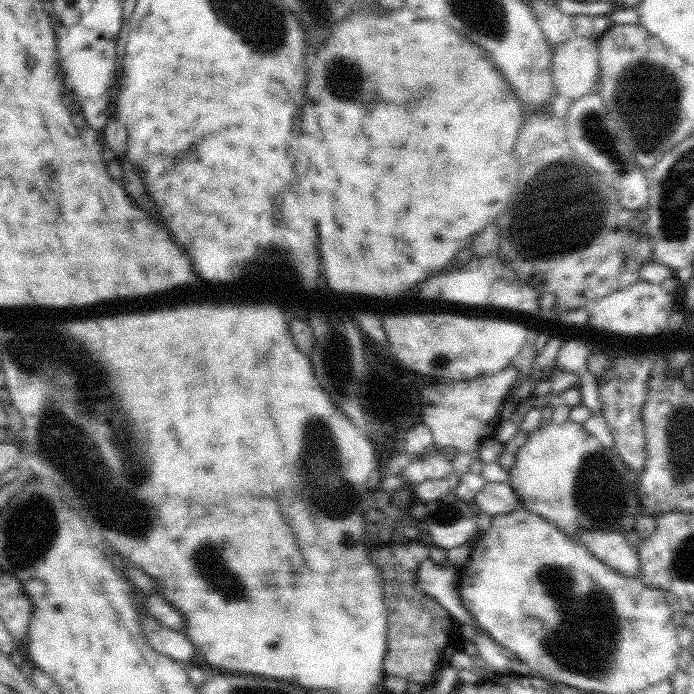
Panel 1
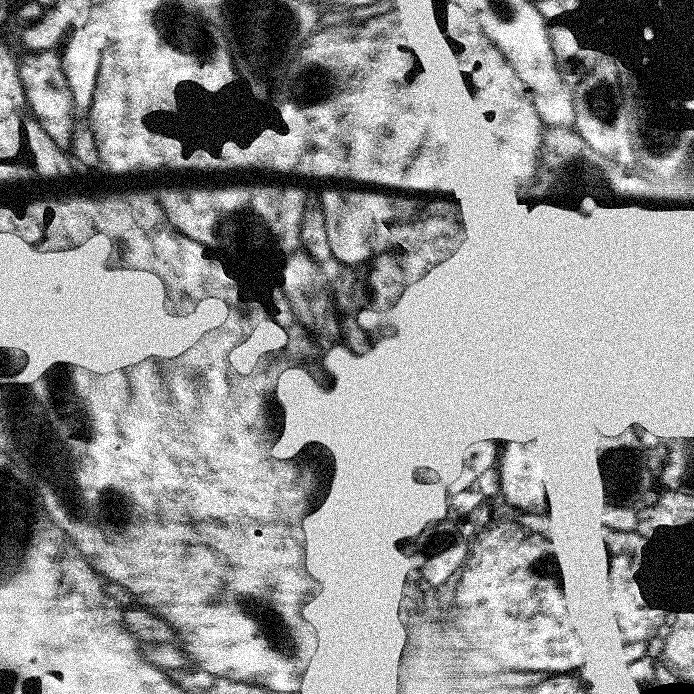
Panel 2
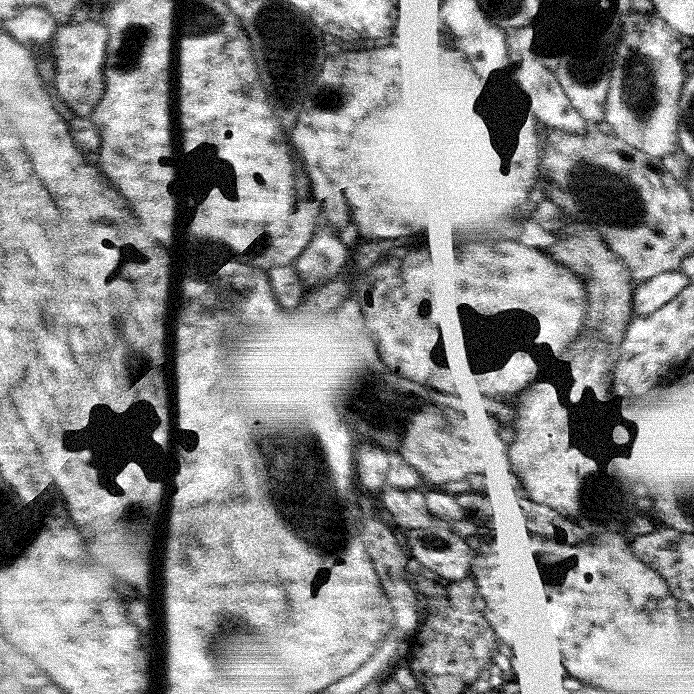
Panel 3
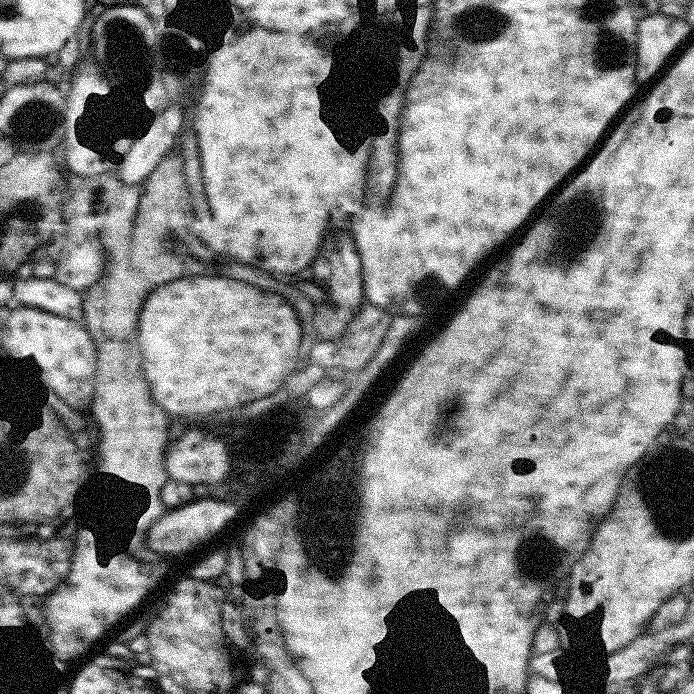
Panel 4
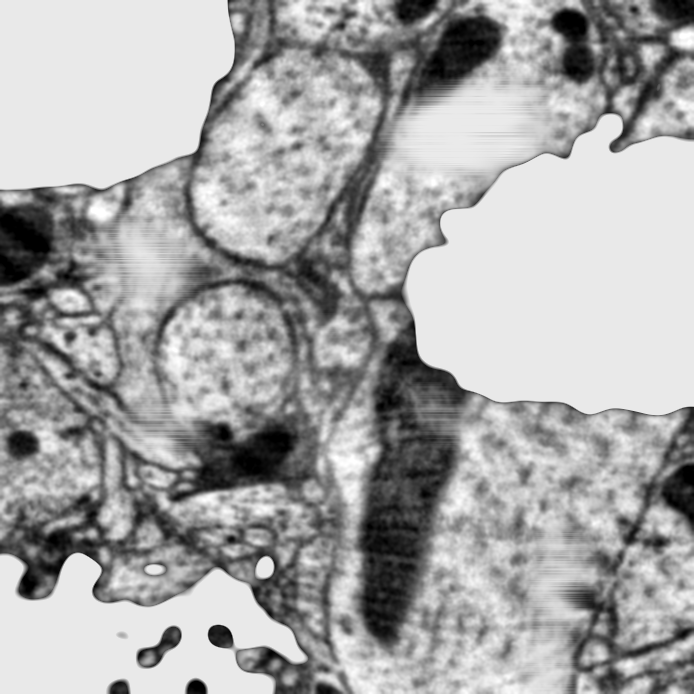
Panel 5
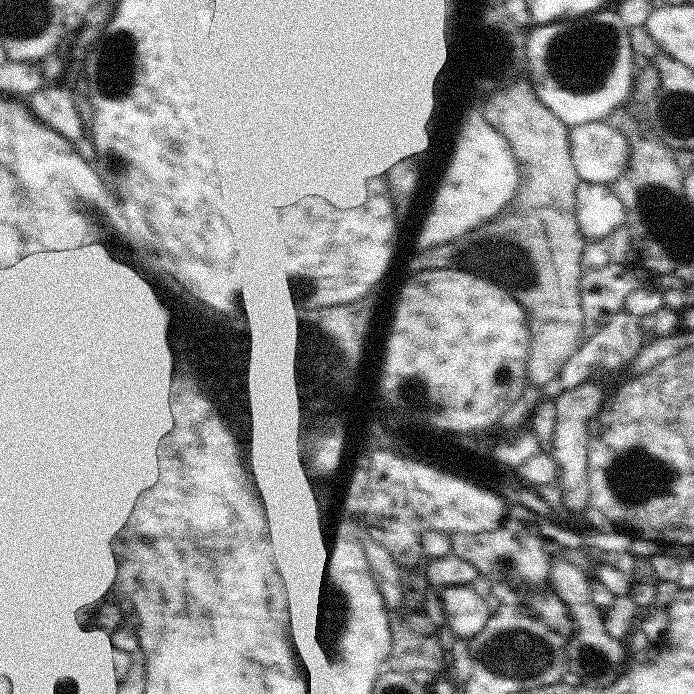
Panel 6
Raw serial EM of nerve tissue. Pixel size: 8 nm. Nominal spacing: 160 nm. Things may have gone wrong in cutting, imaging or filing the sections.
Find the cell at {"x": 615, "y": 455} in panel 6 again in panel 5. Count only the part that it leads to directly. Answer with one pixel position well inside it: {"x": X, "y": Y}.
{"x": 37, "y": 449}

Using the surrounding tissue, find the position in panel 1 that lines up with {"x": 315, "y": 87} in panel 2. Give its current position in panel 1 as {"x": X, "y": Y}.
{"x": 352, "y": 95}

